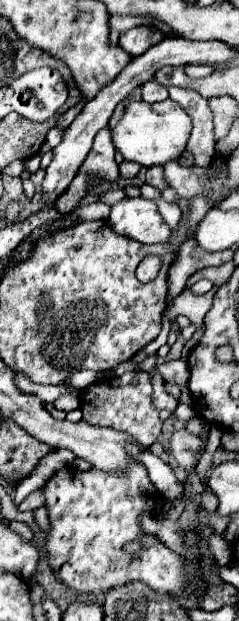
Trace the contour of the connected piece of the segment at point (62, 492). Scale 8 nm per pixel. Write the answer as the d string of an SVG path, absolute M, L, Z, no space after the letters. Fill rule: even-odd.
M142 464L130 466L124 474L96 468L86 472L62 468L46 482L44 494L52 526L44 548L50 556L50 566L70 588L100 594L126 582L144 582L156 592L182 594L186 592L186 586L190 586L188 592L192 592L194 582L182 572L180 556L168 550L158 538L144 534L138 524L138 514L152 510L154 498L158 496ZM136 538L144 542L144 550L140 556L132 558L122 552L122 546Z

